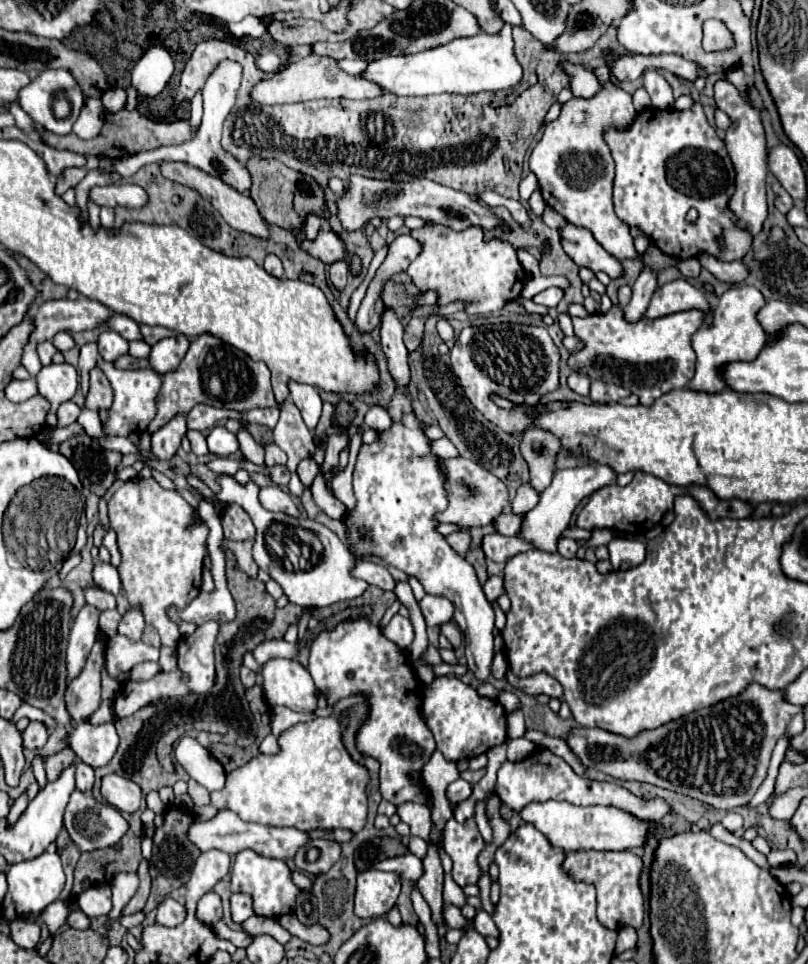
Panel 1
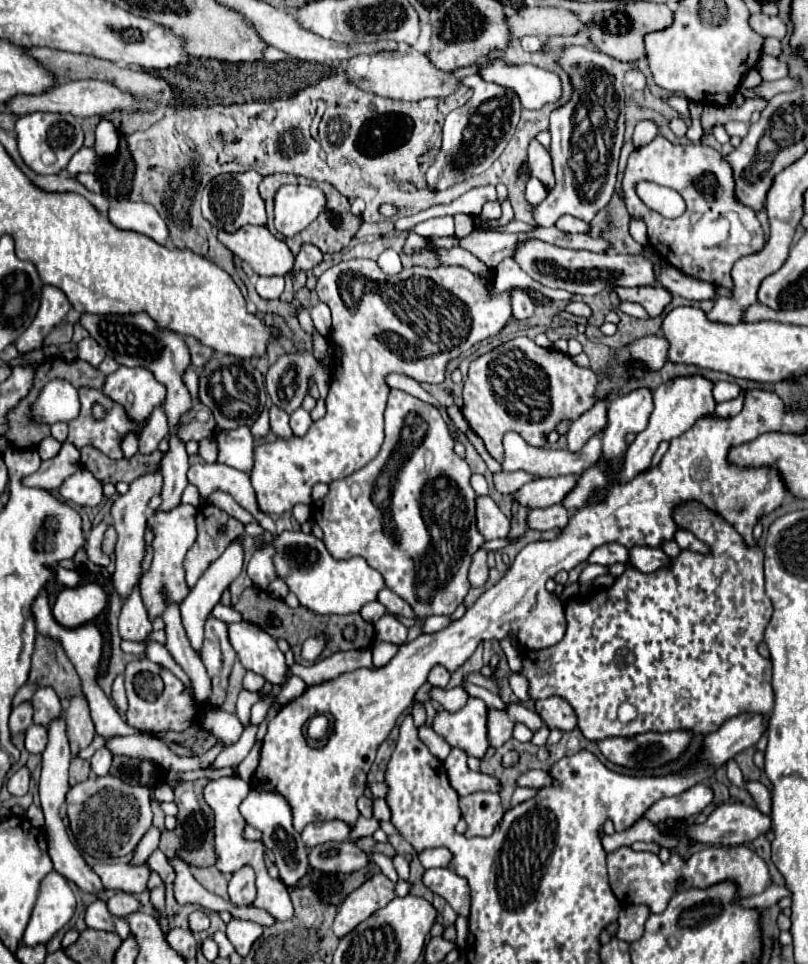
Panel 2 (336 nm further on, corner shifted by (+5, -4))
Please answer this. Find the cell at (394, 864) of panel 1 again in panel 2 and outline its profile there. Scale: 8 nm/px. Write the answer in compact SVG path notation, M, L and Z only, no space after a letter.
M427 869L423 873L423 883L433 893L441 895L459 915L469 915L469 885L463 877L455 875L451 869Z

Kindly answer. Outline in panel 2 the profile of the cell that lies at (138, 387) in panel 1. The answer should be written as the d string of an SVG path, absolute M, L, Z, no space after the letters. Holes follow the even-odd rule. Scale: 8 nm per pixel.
M79 387L79 399L81 399L81 413L79 417L75 417L71 423L69 423L69 437L67 441L71 441L73 445L77 445L79 449L85 447L85 445L91 445L91 447L97 447L99 451L103 451L105 455L109 455L111 459L121 459L123 457L123 451L121 451L121 439L133 431L133 429L143 429L145 423L137 423L137 421L131 421L129 415L125 413L125 409L115 403L113 399L109 399L103 391L99 389L91 389L91 387ZM99 401L103 403L103 407L107 407L107 415L103 421L95 421L91 419L91 405Z

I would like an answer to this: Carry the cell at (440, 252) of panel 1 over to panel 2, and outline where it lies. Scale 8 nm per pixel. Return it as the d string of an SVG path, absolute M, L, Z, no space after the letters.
M387 249L385 253L381 253L381 257L377 259L377 263L389 275L397 275L402 270L400 256L393 249Z

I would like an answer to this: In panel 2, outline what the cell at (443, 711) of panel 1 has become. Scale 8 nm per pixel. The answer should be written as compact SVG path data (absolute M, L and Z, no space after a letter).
M471 697L457 713L439 711L433 721L433 731L451 747L459 747L467 755L481 759L489 747L487 713L487 705L481 699Z

